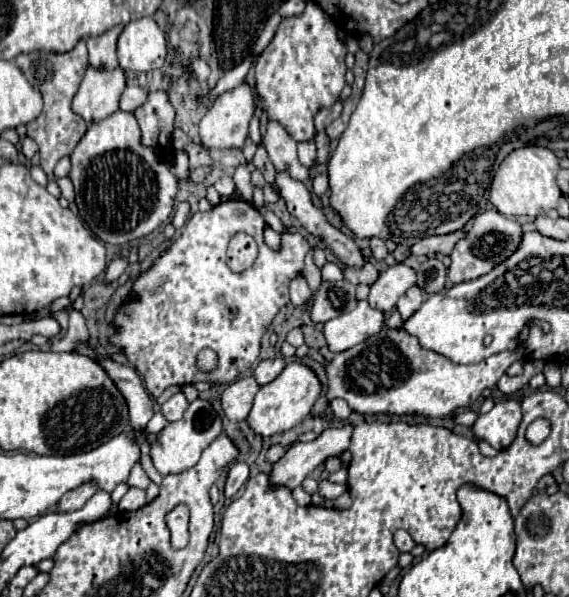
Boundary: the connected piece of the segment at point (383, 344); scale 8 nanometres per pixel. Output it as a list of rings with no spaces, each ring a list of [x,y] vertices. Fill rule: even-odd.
[[[387,326],[381,328],[381,332],[377,336],[371,336],[369,340],[339,352],[327,366],[327,404],[331,404],[331,400],[335,398],[343,398],[349,408],[357,414],[395,414],[395,416],[425,416],[425,418],[439,418],[439,416],[447,416],[453,414],[457,408],[467,408],[471,406],[485,388],[493,388],[497,384],[497,380],[505,374],[505,370],[515,362],[515,360],[523,360],[523,348],[517,350],[507,350],[495,356],[485,358],[479,364],[471,364],[471,366],[463,366],[463,364],[455,364],[448,359],[443,359],[441,354],[421,348],[421,344],[417,342],[415,336],[409,336],[403,328],[391,330]]]

